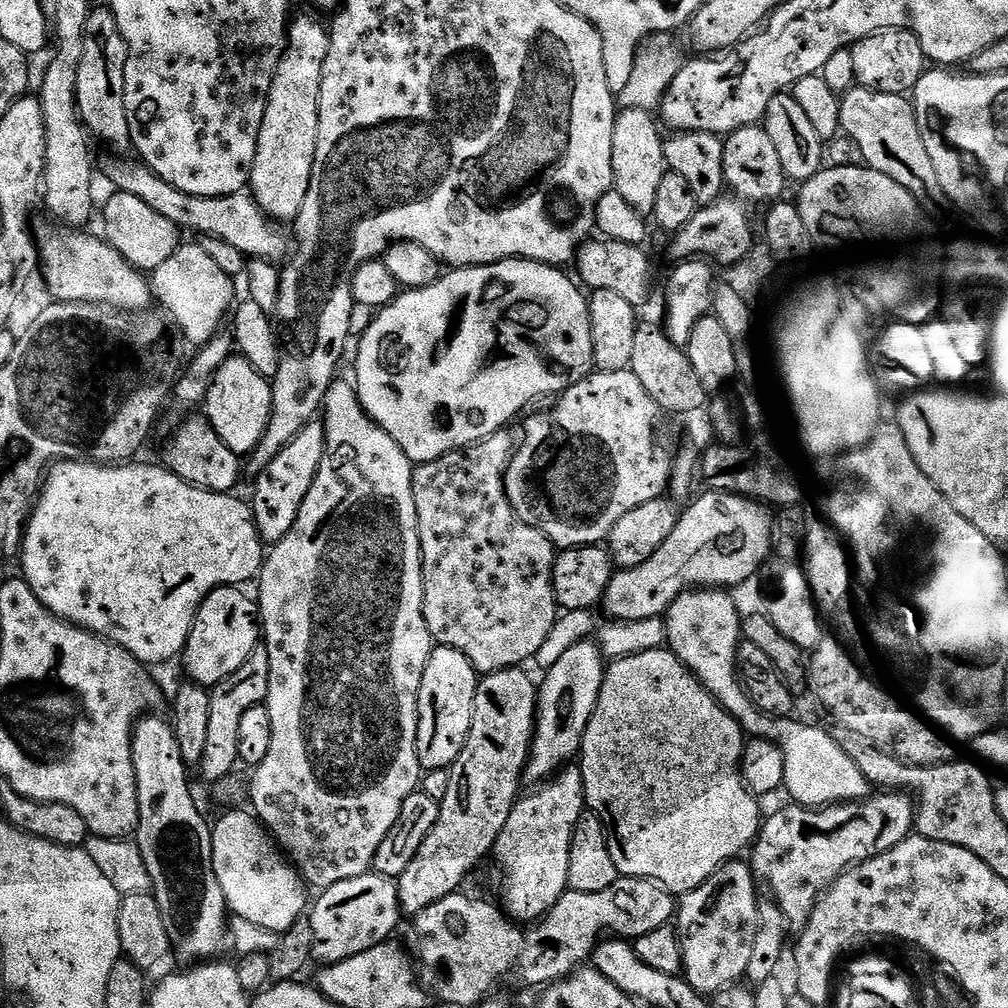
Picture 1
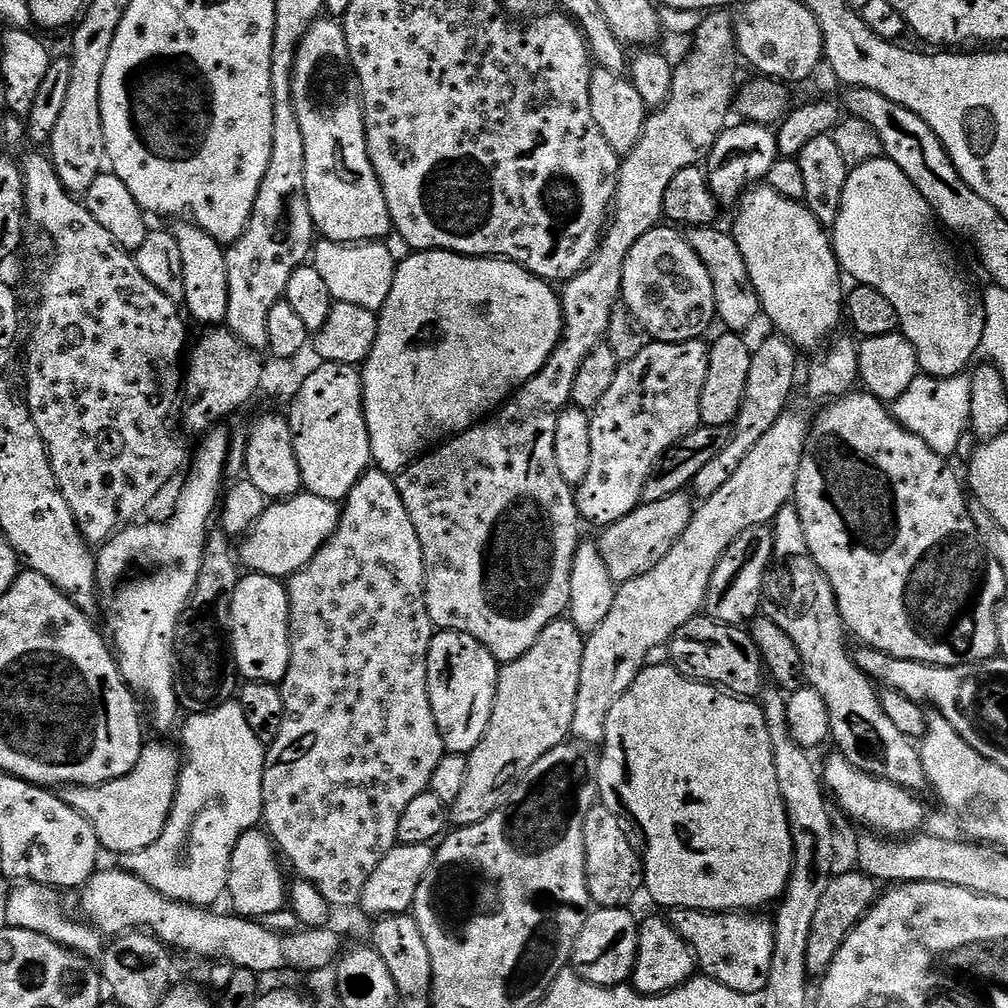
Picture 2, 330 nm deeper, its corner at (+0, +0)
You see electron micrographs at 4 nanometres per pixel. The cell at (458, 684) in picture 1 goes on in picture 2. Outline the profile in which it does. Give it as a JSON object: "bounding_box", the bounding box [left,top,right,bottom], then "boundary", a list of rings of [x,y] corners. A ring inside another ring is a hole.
{"bounding_box":[428,630,499,754],"boundary":[[[443,630],[433,635],[428,651],[428,693],[445,753],[467,754],[482,742],[482,734],[486,734],[486,726],[490,726],[499,677],[497,660],[478,638]]]}

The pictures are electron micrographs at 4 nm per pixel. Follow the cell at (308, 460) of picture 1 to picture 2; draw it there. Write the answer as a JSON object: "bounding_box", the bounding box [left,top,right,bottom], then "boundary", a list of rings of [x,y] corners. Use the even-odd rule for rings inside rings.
{"bounding_box":[286,364,374,502],"boundary":[[[322,364],[306,379],[290,400],[290,406],[292,409],[286,412],[286,419],[303,491],[318,498],[343,502],[374,464],[364,413],[361,369],[350,364]]]}

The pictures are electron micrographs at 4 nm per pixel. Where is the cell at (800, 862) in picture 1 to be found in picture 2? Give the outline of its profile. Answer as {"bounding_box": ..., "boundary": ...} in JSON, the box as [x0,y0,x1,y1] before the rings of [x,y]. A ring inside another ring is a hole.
{"bounding_box":[666,908,774,998],"boundary":[[[674,908],[667,913],[666,919],[675,932],[685,940],[696,955],[699,971],[712,980],[730,986],[730,990],[740,992],[749,998],[763,993],[770,974],[770,958],[774,958],[774,924],[764,914],[752,912],[699,912],[693,908]]]}

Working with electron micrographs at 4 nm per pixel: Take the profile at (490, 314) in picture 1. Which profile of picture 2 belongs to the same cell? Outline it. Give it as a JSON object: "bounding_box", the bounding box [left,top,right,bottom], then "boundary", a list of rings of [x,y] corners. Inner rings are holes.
{"bounding_box":[362,252,564,474],"boundary":[[[417,252],[396,266],[390,298],[378,313],[378,338],[362,365],[364,413],[375,467],[399,474],[441,442],[465,432],[495,413],[534,374],[546,366],[564,333],[557,289],[549,281],[503,258],[460,256],[456,252]]]}

